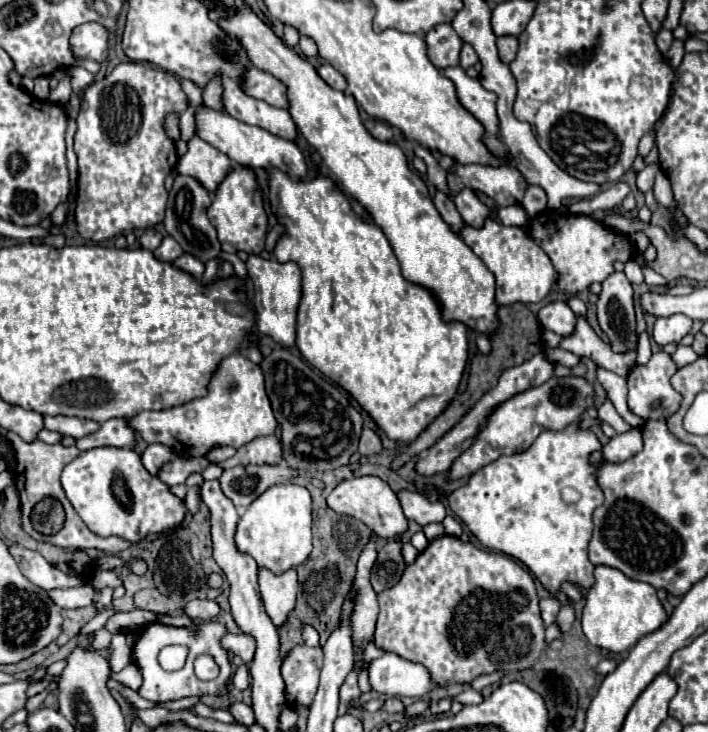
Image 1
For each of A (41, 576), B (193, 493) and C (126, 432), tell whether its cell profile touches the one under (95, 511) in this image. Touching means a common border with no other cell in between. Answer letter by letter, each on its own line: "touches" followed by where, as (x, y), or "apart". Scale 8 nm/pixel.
A: apart
B: touches (184, 504)
C: touches (108, 446)

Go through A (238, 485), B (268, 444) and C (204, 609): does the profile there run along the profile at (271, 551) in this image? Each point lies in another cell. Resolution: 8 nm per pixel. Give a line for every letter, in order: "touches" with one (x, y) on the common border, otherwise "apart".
A: touches (265, 490)
B: apart
C: apart

